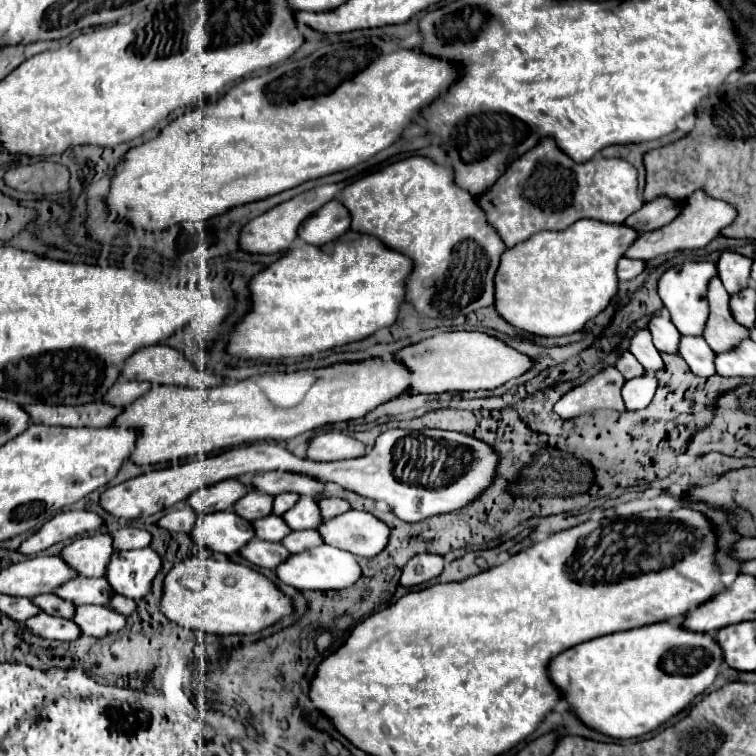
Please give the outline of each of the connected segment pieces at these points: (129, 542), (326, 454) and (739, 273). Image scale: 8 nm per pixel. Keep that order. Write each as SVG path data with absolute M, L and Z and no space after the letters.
M118 528L112 530L112 544L114 550L134 550L134 548L146 548L152 540L152 536L146 530L140 528Z
M324 432L310 440L308 458L318 462L334 462L334 460L348 460L358 458L364 454L362 442L342 434L342 432Z
M724 252L720 256L720 260L716 262L716 268L718 268L718 276L720 276L726 292L736 294L744 286L748 286L752 258L746 258L736 252Z

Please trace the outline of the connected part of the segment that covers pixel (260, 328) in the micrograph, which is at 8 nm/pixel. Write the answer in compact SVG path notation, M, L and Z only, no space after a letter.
M352 230L324 246L290 248L248 282L252 306L228 336L226 352L236 358L298 358L364 340L396 322L410 264L376 238Z

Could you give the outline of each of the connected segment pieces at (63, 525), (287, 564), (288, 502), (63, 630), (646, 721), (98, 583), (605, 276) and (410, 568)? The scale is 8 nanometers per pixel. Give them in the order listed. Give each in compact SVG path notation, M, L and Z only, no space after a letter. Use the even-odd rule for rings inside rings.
M68 510L68 512L60 512L54 518L50 518L36 534L32 534L30 538L26 538L18 552L32 556L38 554L46 548L50 548L52 544L64 542L68 538L74 538L76 534L84 534L84 532L94 532L102 526L102 518L90 510Z
M328 544L316 546L316 550L306 550L306 552L300 552L300 554L292 554L274 572L276 572L276 576L282 584L294 586L298 590L342 590L342 588L352 586L362 574L354 554L332 548ZM312 556L324 556L324 558L316 560L316 562L308 562Z
M280 494L274 498L274 506L272 506L272 512L276 516L282 516L286 510L290 510L296 502L298 502L298 494Z
M44 612L28 618L24 622L24 626L28 628L30 634L40 636L40 638L48 638L48 640L76 640L80 636L80 630L76 630L76 624L66 620L66 618L54 618L48 616Z
M658 622L628 632L600 636L570 650L564 650L548 664L548 676L584 726L614 740L630 740L648 734L650 730L658 728L668 718L684 710L716 680L716 670L720 664L720 646L716 646L712 634L690 632L676 624Z
M80 576L64 582L52 594L56 594L62 600L70 600L74 606L80 604L108 606L108 600L112 598L112 590L108 590L108 582L104 582L104 578L80 578Z
M580 220L576 226L570 226L560 234L540 232L528 238L528 242L520 242L514 248L504 250L494 278L496 312L510 326L536 336L566 336L582 330L584 324L600 314L618 292L616 262L624 256L624 250L636 240L636 236L638 234L634 230L628 230L628 226L622 224L608 226L604 222Z
M424 552L424 554L416 554L402 570L402 578L400 578L400 584L410 588L410 586L418 586L418 584L424 584L424 582L430 582L432 578L440 576L444 568L444 558L438 556L438 554L430 554L430 552Z

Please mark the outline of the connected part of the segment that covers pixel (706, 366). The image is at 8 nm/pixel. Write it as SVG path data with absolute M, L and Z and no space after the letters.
M682 336L678 354L688 362L690 370L696 376L712 376L714 374L714 352L700 336Z

